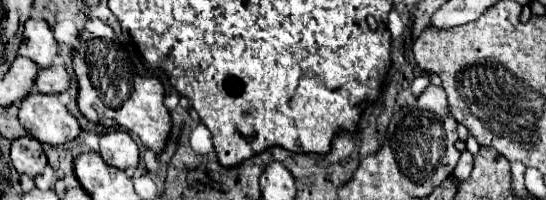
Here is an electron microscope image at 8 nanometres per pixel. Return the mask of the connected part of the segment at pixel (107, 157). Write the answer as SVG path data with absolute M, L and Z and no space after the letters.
M123 130L105 132L99 136L99 144L101 144L99 154L109 166L115 166L121 170L137 168L139 148L127 132L123 132Z

